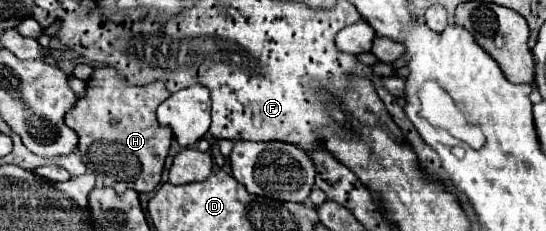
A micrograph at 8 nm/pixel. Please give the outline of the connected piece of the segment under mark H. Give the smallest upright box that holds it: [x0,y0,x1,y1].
[66,68,172,194]

